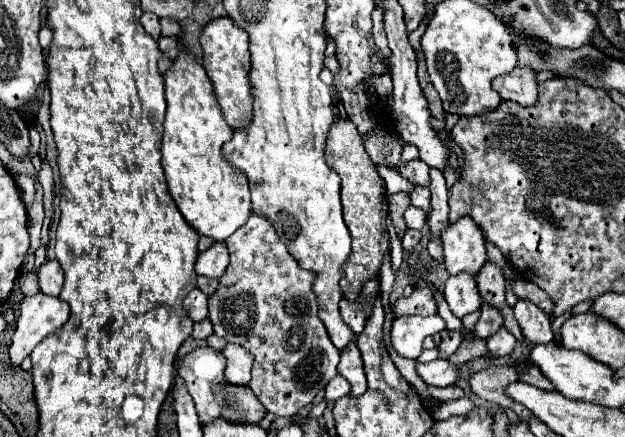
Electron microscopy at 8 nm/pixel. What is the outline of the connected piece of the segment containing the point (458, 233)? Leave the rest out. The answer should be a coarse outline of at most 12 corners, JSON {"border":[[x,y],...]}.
{"border":[[461,218],[443,232],[451,276],[487,262],[479,226]]}

